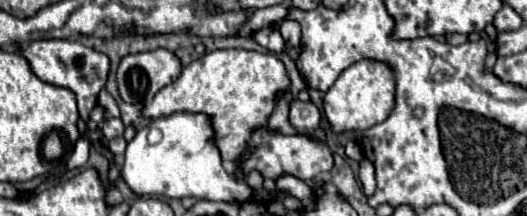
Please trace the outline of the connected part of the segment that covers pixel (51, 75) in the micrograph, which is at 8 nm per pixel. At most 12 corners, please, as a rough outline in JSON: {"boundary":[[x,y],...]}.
{"boundary":[[36,40],[32,72],[78,98],[88,124],[110,58],[78,40]]}

